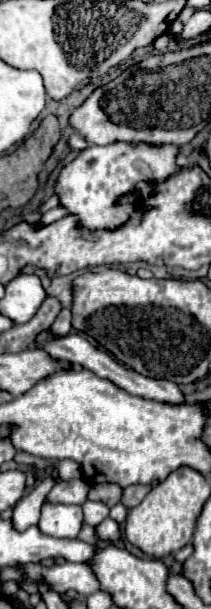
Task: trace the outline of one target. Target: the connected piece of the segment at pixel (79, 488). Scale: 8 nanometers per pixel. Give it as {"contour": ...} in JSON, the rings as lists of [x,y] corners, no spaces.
{"contour":[[[72,479],[72,481],[58,481],[46,499],[52,503],[82,505],[86,503],[86,495],[88,495],[88,483],[84,479]]]}

